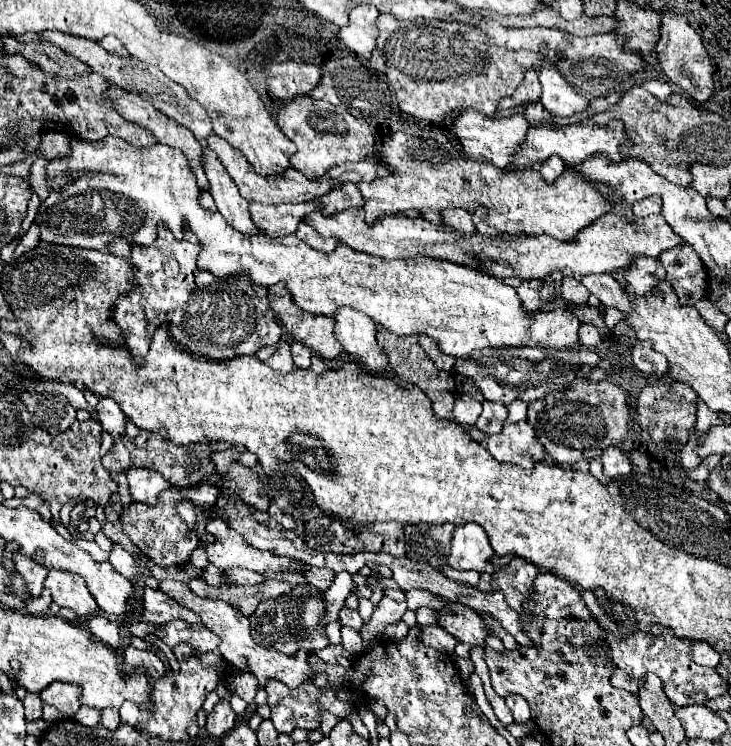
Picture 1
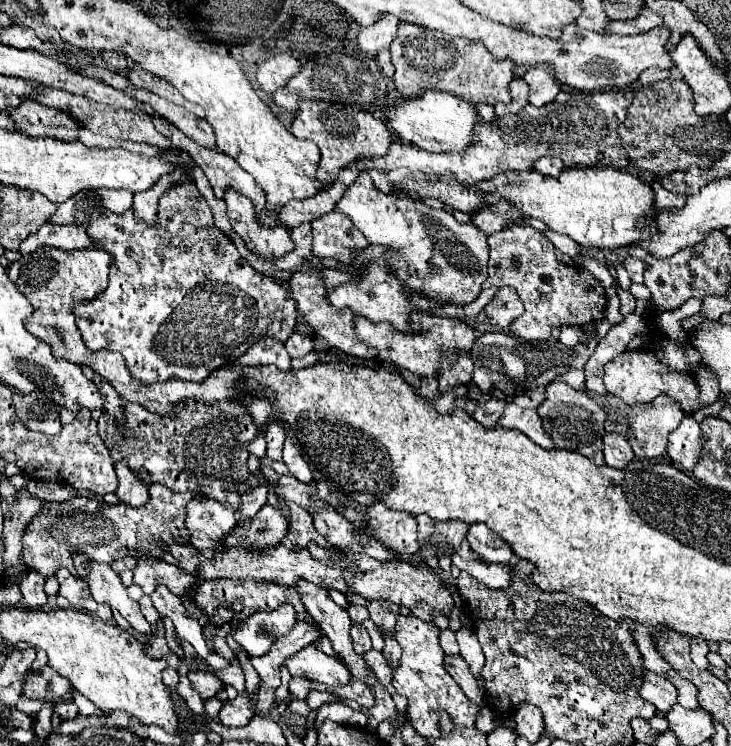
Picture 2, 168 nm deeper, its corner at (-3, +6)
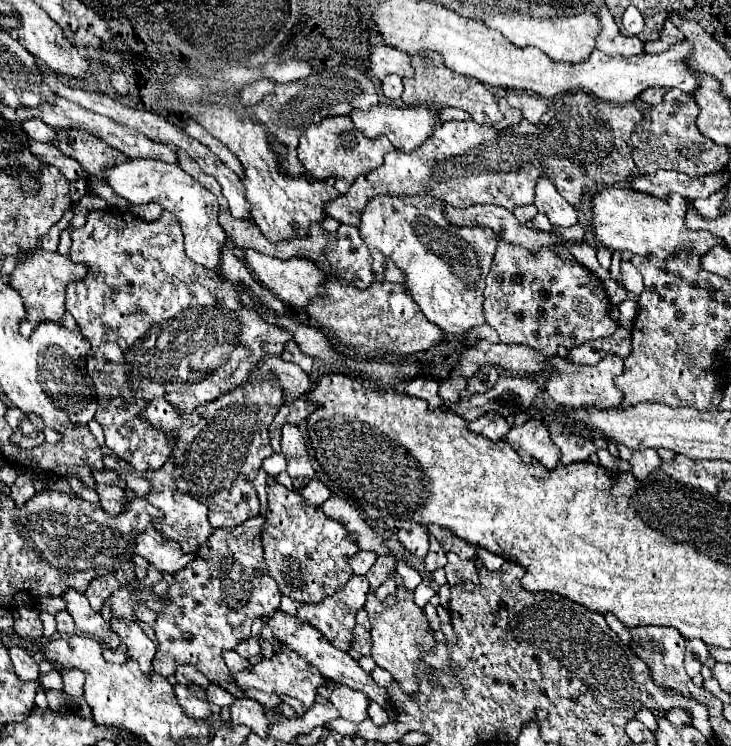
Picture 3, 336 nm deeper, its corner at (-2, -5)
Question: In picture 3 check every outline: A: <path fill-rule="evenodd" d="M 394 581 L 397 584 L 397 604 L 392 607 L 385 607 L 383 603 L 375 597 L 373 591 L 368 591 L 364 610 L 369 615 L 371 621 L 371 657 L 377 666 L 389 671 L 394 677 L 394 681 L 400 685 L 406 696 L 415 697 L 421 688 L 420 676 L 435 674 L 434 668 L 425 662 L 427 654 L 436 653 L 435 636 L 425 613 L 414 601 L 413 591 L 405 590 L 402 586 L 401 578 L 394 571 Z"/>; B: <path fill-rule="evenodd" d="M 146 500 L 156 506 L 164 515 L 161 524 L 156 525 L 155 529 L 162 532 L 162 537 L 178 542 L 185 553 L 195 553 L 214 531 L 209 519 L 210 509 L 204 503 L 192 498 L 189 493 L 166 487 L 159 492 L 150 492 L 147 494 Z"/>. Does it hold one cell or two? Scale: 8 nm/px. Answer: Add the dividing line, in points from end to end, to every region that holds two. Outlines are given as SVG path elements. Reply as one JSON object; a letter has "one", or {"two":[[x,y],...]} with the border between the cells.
{"A":"one","B":"one"}

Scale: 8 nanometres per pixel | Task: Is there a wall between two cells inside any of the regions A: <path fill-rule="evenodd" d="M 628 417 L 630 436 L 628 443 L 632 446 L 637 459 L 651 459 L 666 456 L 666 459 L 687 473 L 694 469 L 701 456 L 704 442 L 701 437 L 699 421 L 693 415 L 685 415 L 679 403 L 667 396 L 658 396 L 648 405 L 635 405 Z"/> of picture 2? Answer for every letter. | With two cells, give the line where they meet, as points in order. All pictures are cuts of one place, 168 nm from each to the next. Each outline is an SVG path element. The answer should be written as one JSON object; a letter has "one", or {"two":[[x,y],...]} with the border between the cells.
{"A":{"two":[[685,415],[667,437],[666,455]]}}

